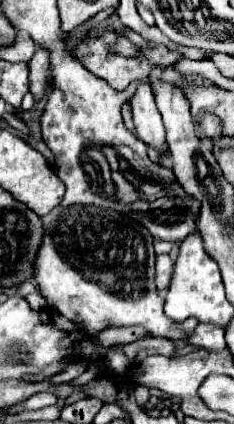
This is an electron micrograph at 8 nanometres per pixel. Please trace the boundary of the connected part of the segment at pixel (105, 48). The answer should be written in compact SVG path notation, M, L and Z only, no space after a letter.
M106 30L106 32L102 32L100 36L90 38L90 40L82 42L82 44L78 44L78 46L74 48L74 56L76 56L90 72L94 72L98 78L106 80L106 82L108 82L112 88L116 88L116 90L126 90L130 82L148 78L152 66L162 66L162 68L166 68L166 66L176 64L176 62L182 58L182 54L172 52L172 50L168 50L164 44L154 44L154 42L150 42L150 46L148 46L146 50L144 50L142 46L138 46L140 54L138 54L136 58L126 58L126 56L120 56L120 54L112 52L112 44L114 44L114 42L116 42L116 32Z

